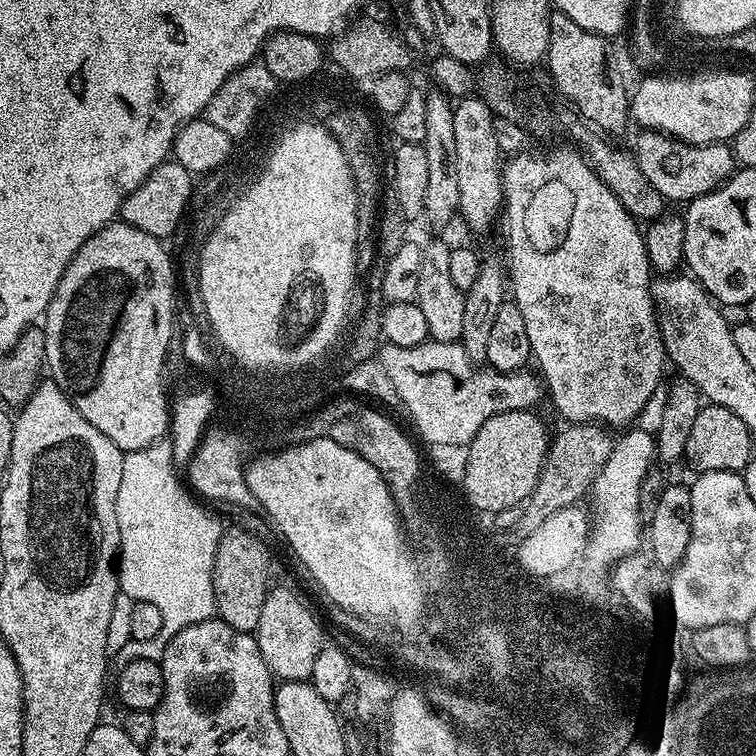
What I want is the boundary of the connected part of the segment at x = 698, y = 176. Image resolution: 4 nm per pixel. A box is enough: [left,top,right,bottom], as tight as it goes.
[634,130,737,202]

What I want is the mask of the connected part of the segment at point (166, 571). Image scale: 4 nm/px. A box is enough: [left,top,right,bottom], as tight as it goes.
[116,439,222,638]

